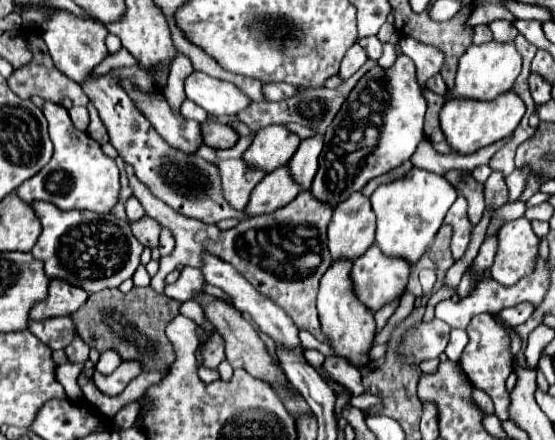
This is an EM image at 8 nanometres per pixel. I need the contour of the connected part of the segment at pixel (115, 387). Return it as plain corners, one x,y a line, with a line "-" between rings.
130,359
130,361
124,361
112,375
102,375
98,371
94,371
92,379
96,383
96,387
106,393
106,395
118,395
126,389
126,385
138,377
142,373
142,363
136,361
136,359

